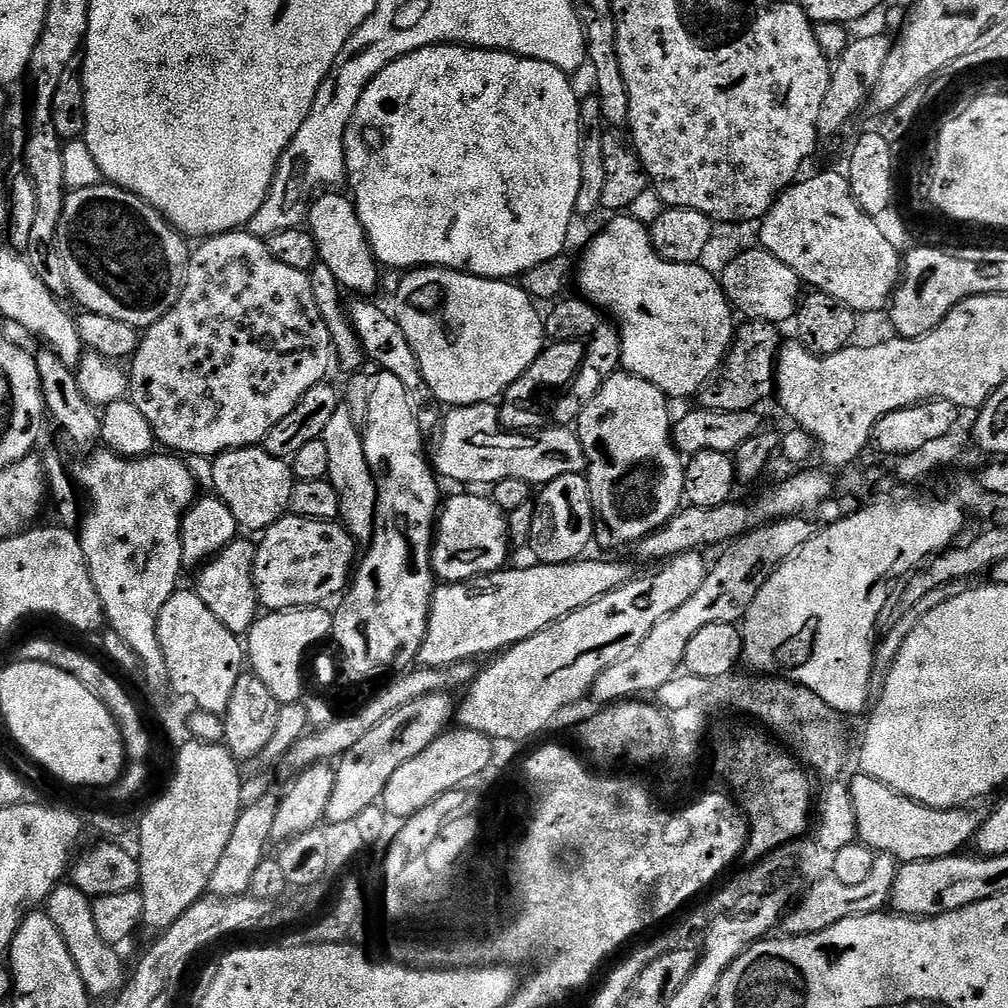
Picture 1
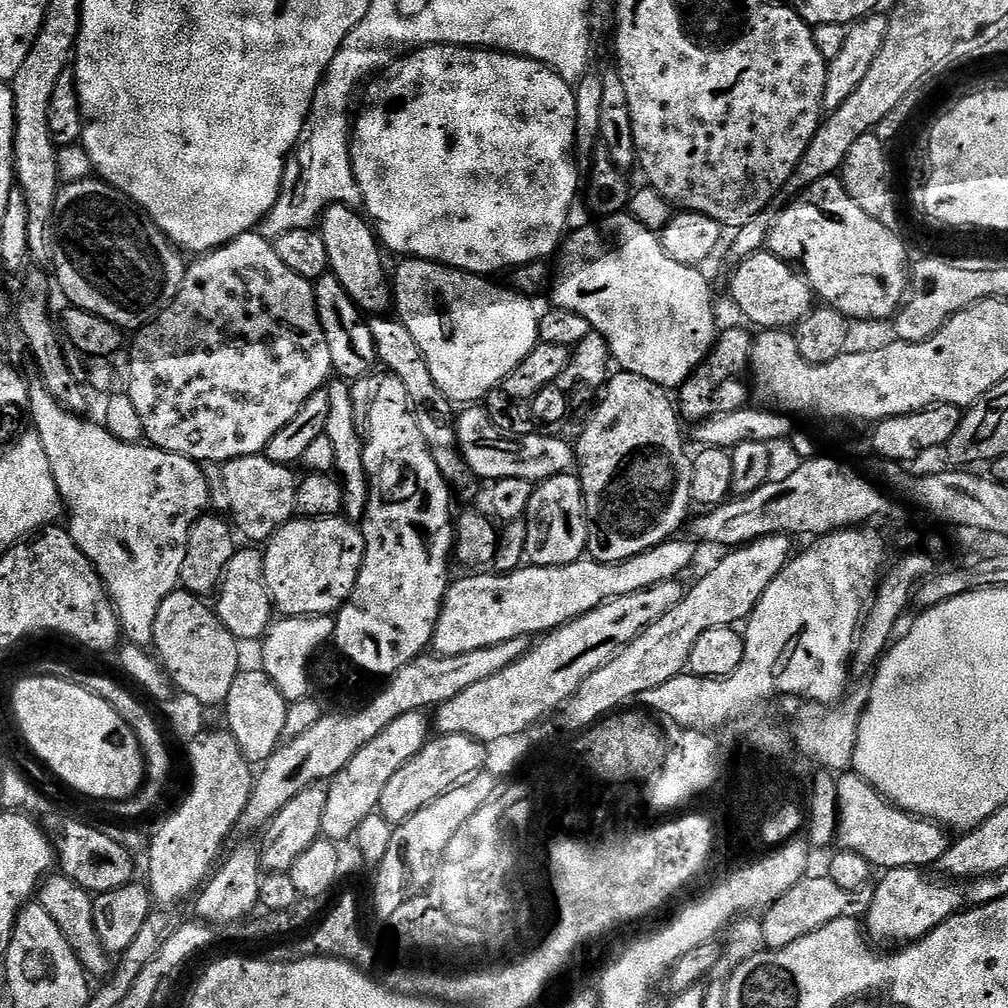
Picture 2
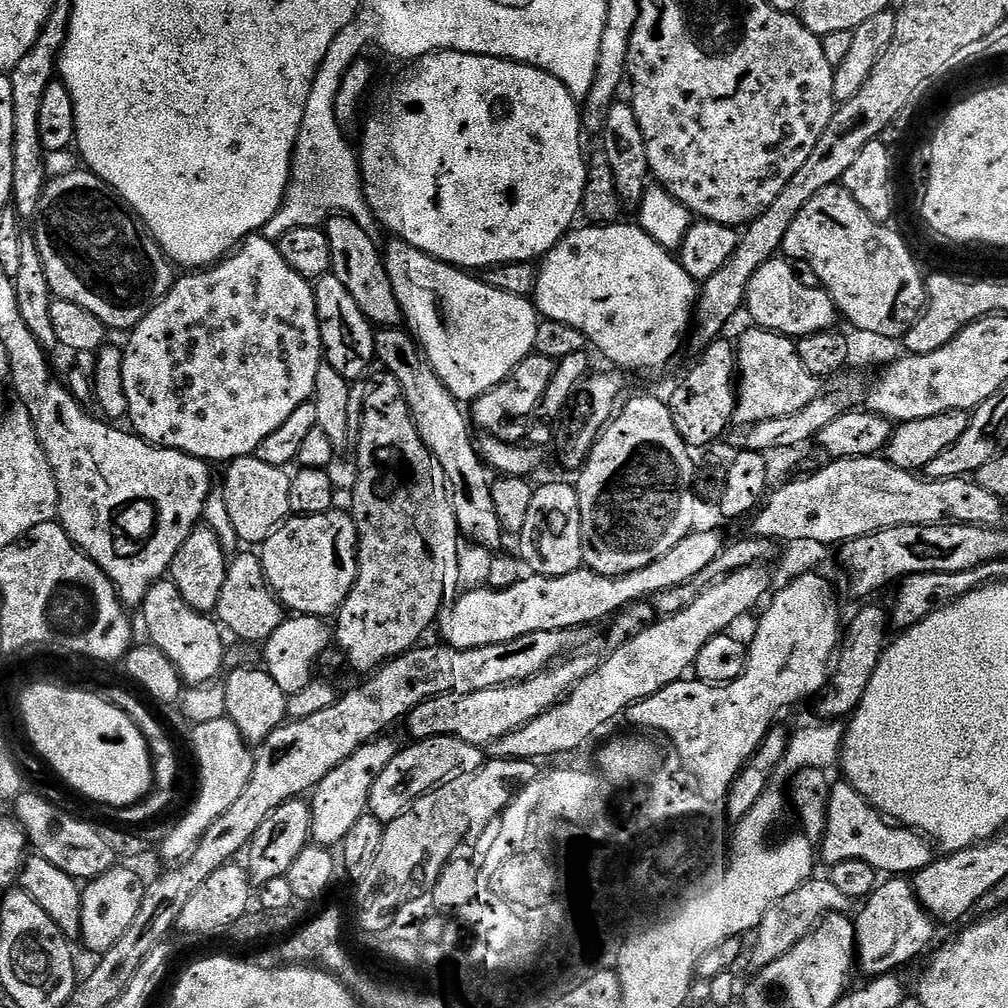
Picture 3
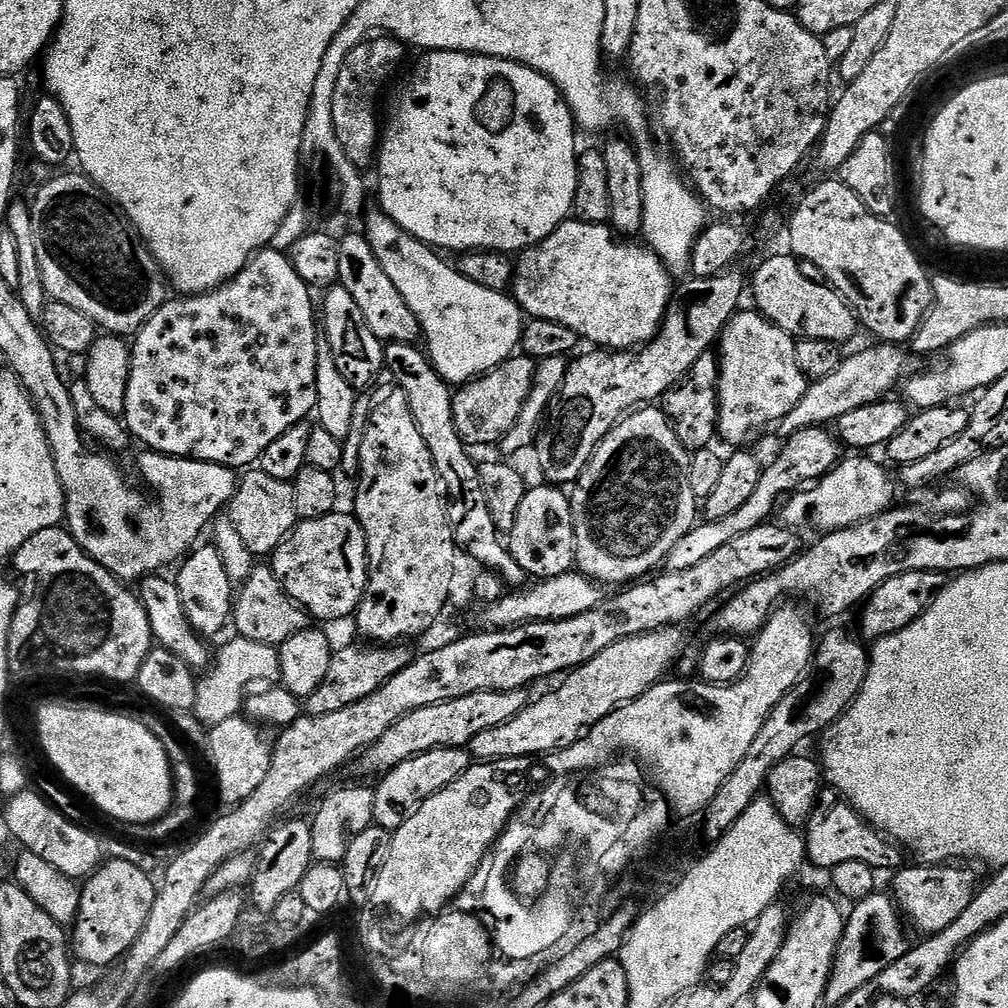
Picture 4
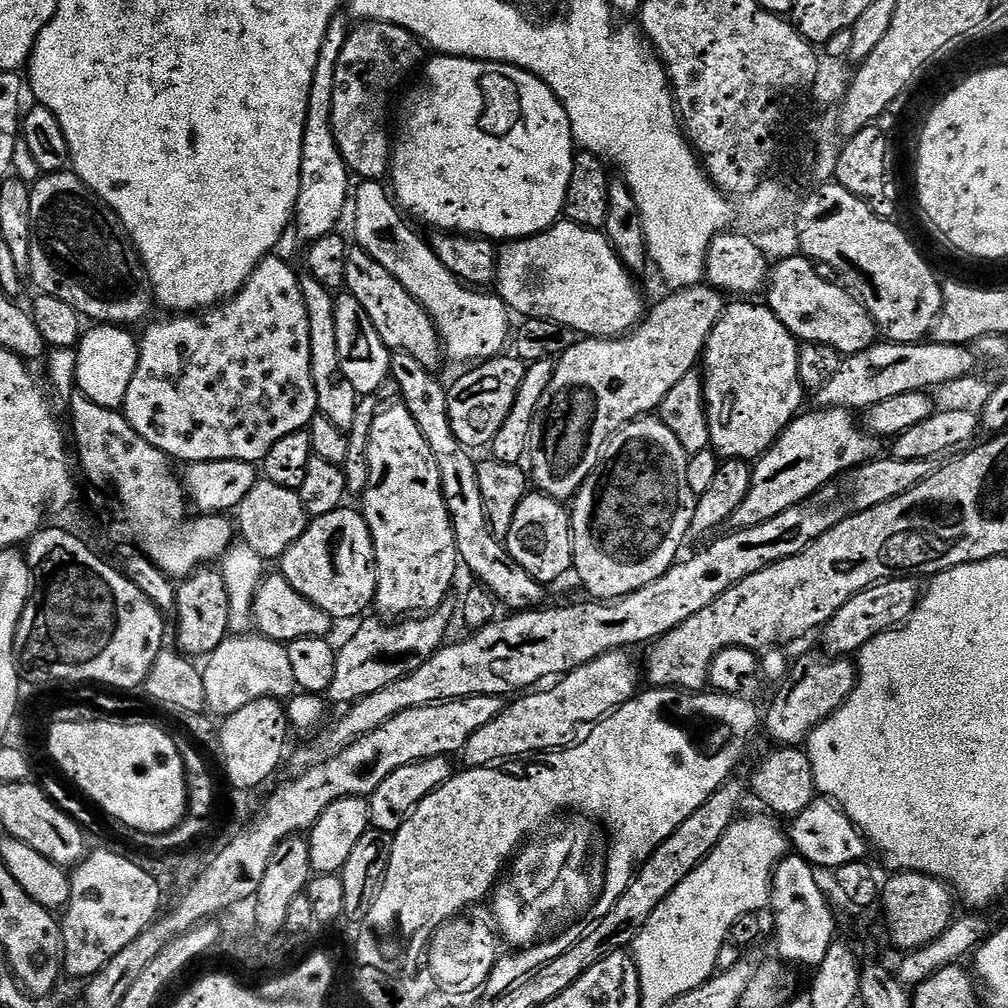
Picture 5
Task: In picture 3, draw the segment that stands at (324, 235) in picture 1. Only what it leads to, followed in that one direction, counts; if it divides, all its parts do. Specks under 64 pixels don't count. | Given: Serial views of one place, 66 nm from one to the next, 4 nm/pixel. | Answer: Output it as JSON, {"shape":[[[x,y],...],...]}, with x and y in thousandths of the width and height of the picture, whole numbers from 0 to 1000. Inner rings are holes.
{"shape":[[[330,214],[323,223],[327,236],[327,254],[329,256],[328,273],[343,284],[347,296],[355,300],[355,308],[363,312],[363,315],[374,326],[395,325],[401,321],[401,313],[391,292],[391,284],[387,284],[387,276],[381,267],[378,247],[373,247],[370,231],[359,228],[355,220],[346,214]]]}

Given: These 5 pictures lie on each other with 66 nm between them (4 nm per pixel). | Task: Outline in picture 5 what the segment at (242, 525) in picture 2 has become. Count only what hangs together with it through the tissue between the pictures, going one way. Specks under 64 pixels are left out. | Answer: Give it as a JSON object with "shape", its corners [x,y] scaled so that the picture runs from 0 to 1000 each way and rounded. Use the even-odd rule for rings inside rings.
{"shape":[[[261,474],[255,475],[248,490],[244,490],[244,494],[240,494],[238,501],[232,505],[232,520],[237,535],[254,546],[263,558],[277,557],[282,548],[288,546],[296,534],[300,534],[307,519],[307,510],[295,485],[276,482]]]}

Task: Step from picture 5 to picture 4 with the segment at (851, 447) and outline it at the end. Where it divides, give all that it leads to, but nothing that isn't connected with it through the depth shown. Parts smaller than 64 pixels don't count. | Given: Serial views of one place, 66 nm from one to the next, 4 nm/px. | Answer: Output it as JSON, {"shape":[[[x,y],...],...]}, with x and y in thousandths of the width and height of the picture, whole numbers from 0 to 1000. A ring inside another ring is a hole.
{"shape":[[[817,423],[808,425],[797,425],[796,428],[788,430],[777,438],[778,445],[770,452],[770,457],[766,461],[759,463],[754,469],[752,486],[736,498],[736,503],[728,506],[721,514],[715,516],[699,515],[686,524],[673,538],[669,538],[669,546],[665,546],[661,557],[661,563],[664,567],[673,565],[685,565],[685,562],[692,562],[692,558],[697,558],[699,554],[704,554],[708,546],[716,546],[720,538],[728,538],[732,530],[740,530],[740,526],[748,526],[754,520],[763,515],[762,512],[771,507],[772,497],[779,490],[785,490],[817,472],[824,464],[828,464],[835,455],[834,438],[828,432],[821,430],[822,426]]]}

